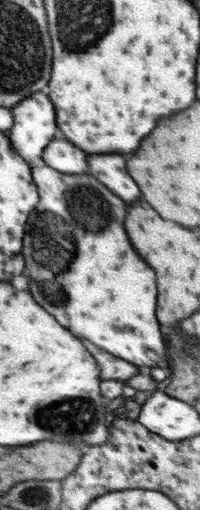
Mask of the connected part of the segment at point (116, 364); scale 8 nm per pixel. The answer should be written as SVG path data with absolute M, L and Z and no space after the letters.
M82 338L82 342L84 342L84 346L88 346L88 350L92 350L92 354L96 354L96 360L98 360L99 366L102 366L102 380L122 380L127 383L130 378L140 374L141 368L128 362L125 358L114 356L110 352L98 348L96 344L92 344L86 338Z

